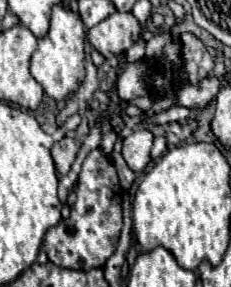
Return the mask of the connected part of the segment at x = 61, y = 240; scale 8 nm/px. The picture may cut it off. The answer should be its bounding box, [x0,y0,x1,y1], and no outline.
[44,148,122,270]

